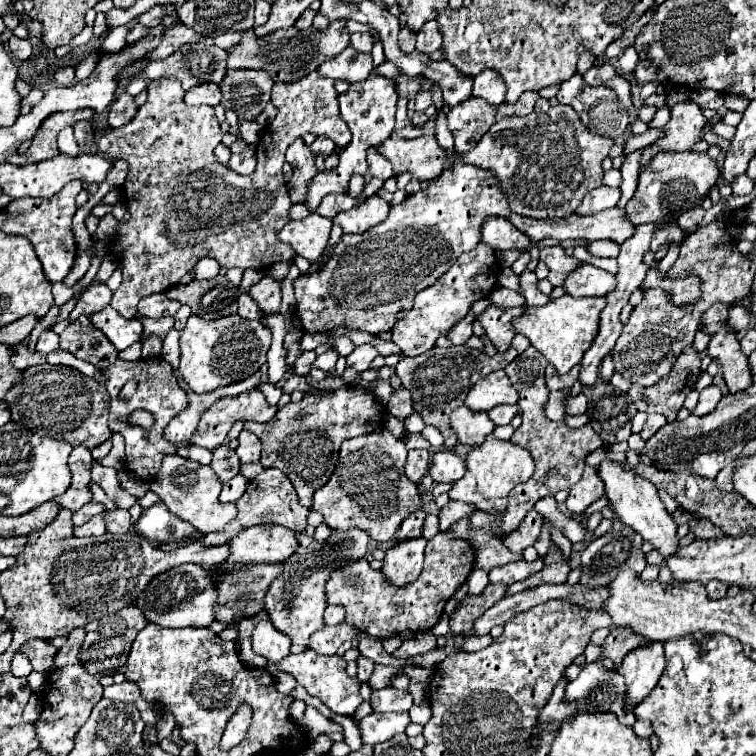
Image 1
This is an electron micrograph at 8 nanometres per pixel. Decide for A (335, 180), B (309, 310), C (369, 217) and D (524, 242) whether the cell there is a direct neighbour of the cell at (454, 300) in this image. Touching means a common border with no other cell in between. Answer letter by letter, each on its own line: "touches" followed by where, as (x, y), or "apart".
A: apart
B: touches (445, 272)
C: apart
D: touches (490, 246)

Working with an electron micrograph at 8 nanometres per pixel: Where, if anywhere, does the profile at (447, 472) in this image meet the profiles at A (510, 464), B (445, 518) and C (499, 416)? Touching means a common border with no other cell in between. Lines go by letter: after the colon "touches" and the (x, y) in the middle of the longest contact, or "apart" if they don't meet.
A: touches (464, 473)
B: apart
C: apart

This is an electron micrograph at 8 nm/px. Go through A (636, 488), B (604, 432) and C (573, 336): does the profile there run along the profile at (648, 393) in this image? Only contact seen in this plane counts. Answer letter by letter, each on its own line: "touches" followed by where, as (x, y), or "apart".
A: apart
B: touches (632, 401)
C: apart

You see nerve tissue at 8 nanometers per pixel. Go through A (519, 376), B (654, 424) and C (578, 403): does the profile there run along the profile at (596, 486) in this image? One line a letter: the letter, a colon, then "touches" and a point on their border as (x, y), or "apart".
A: touches (578, 479)
B: apart
C: apart

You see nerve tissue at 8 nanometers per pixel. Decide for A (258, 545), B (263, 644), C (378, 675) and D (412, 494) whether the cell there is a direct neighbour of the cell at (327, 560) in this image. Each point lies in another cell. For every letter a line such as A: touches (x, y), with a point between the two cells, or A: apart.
A: touches (292, 554)
B: touches (280, 631)
C: apart
D: touches (356, 528)

